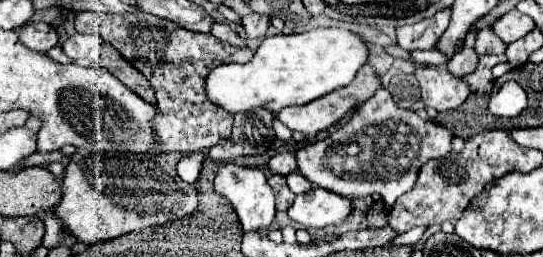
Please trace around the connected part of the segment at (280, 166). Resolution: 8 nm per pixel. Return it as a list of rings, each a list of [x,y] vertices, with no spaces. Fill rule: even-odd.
[[[285,152],[285,154],[275,154],[275,156],[269,160],[267,166],[269,166],[275,174],[283,174],[283,172],[291,174],[291,172],[297,170],[297,160],[295,160],[295,154]]]

